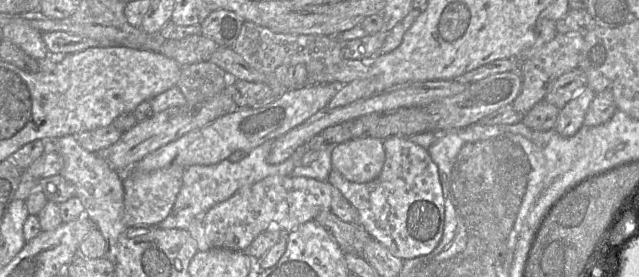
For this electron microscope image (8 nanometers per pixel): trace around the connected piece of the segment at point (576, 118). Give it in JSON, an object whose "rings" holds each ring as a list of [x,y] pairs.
{"rings":[[[586,86],[561,109],[555,126],[555,130],[561,136],[574,136],[583,127],[587,111],[595,95],[596,93]]]}

